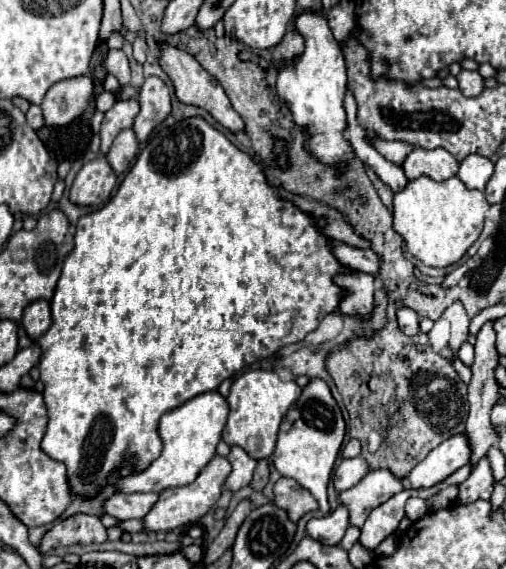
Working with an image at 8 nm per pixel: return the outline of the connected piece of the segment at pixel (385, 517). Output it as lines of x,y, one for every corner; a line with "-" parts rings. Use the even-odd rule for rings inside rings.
466,464
455,473
451,474
441,483
430,488
419,489
403,489
401,493
393,495
389,501
385,501
383,505
379,505
377,509
373,509
361,529
361,545
365,549
377,549
377,545
389,537
391,533
395,533
395,529
399,527
401,519
405,517
405,501
409,497
420,497
427,499
438,493
440,490
447,488
449,485
457,485
465,481
471,473
470,464

